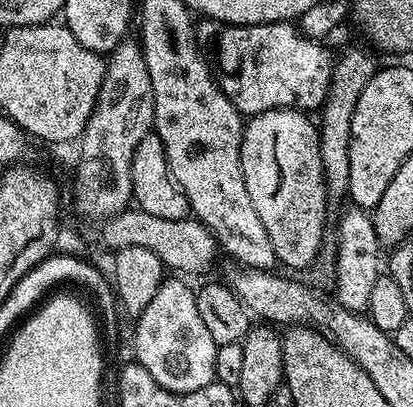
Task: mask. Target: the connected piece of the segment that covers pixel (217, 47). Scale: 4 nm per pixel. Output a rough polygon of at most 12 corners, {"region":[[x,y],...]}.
{"region":[[290,22],[196,32],[243,117],[318,110],[336,60]]}

